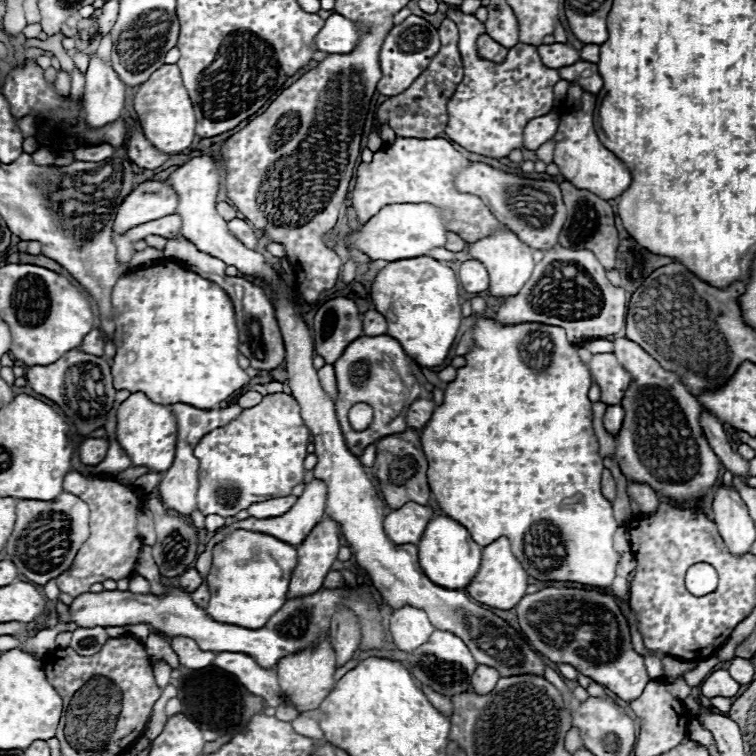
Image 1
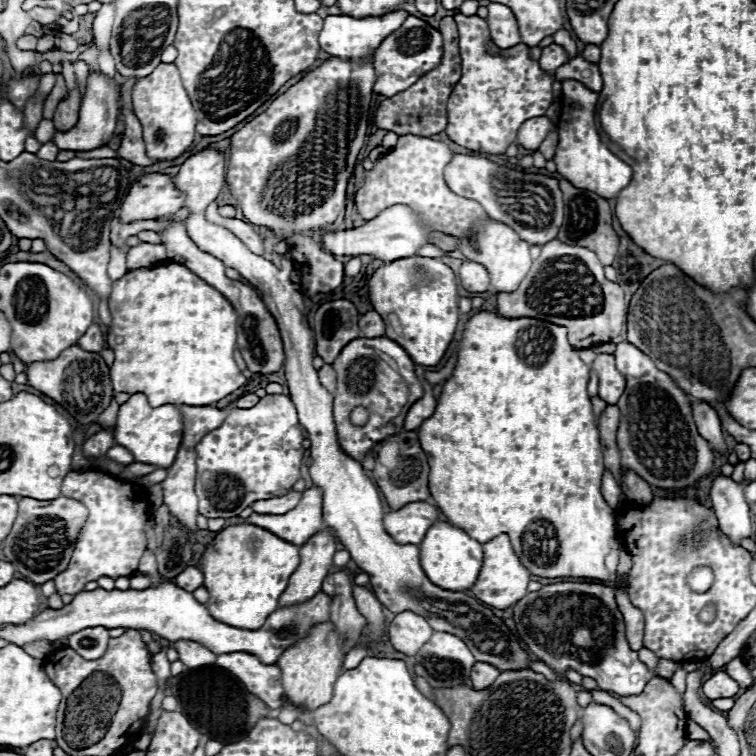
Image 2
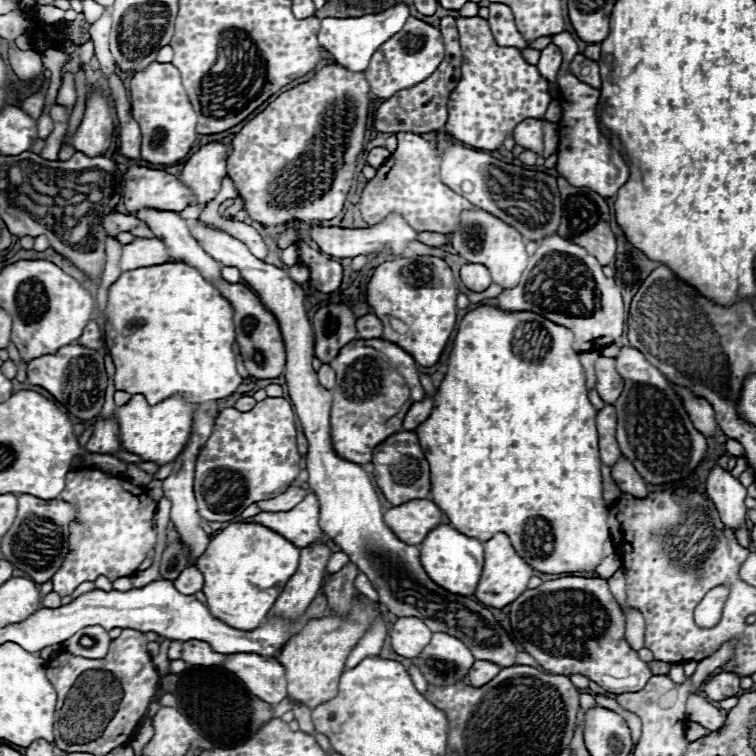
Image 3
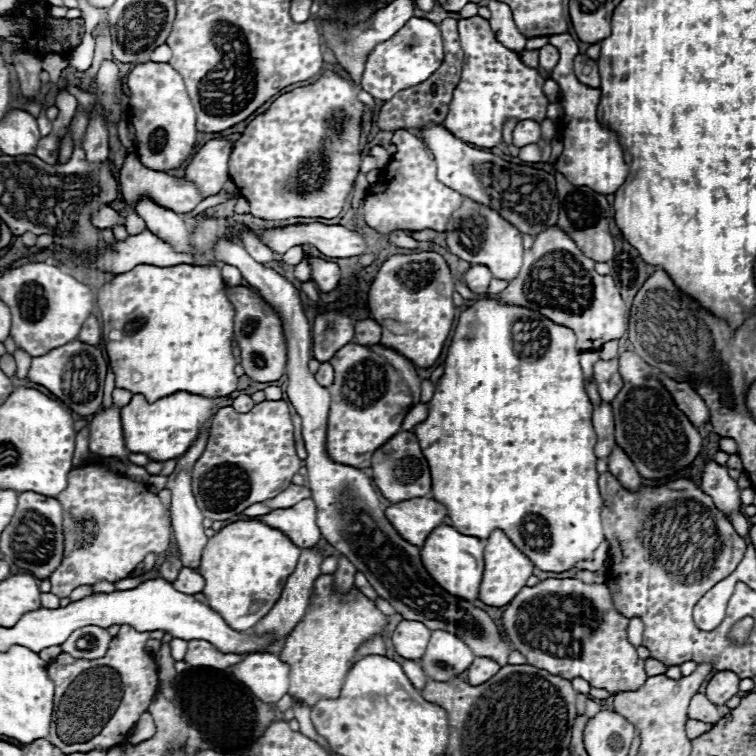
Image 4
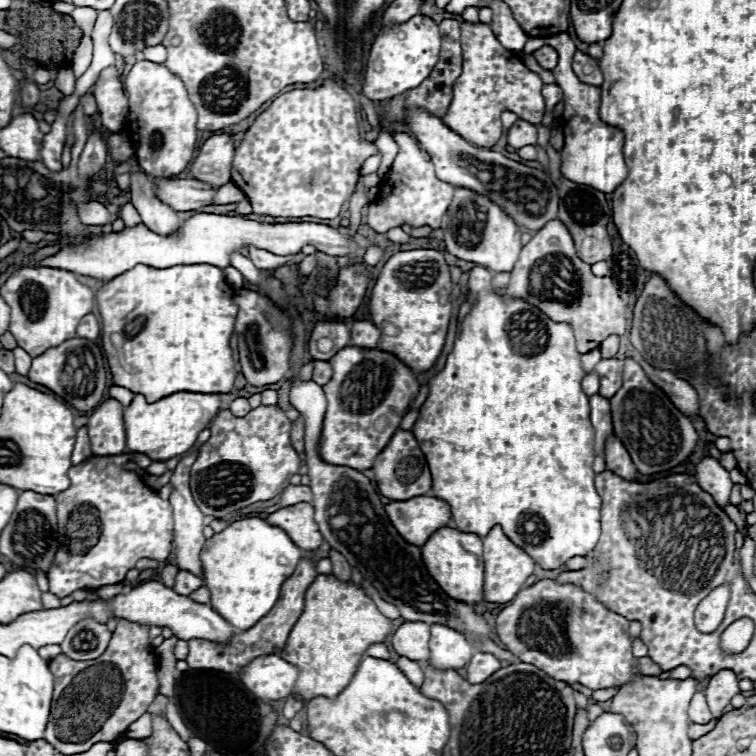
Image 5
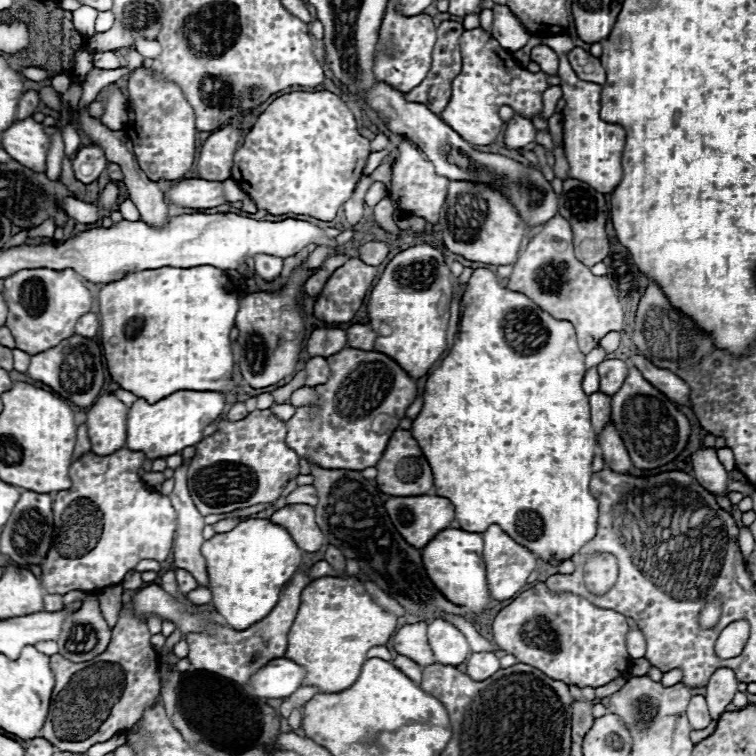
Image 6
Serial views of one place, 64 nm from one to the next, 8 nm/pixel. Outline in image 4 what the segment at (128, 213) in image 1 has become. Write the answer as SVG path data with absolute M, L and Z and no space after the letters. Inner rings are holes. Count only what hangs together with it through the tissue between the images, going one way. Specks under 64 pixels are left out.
M128 154L122 168L120 168L120 188L122 188L122 196L124 200L134 206L134 202L138 202L138 198L148 196L154 202L158 202L160 206L166 206L178 214L186 214L190 210L194 210L194 206L198 202L204 200L204 196L200 194L198 186L194 182L188 182L184 178L174 178L170 174L162 174L162 172L154 172L154 170L146 170L146 166L142 166L138 162L136 154Z

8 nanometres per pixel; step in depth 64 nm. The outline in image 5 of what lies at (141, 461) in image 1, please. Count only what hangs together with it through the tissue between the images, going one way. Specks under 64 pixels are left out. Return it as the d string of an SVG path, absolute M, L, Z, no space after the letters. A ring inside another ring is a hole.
M176 392L176 394L170 394L170 396L154 402L154 404L148 404L146 398L136 394L130 408L124 410L128 450L146 454L152 460L168 460L172 456L180 456L196 444L198 434L204 428L208 428L208 424L216 418L218 412L220 412L220 396L218 394Z

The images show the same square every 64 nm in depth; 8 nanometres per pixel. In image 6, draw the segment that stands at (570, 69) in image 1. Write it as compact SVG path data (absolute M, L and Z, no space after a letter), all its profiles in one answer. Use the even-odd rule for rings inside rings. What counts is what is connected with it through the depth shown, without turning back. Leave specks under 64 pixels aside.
M572 48L568 52L568 62L570 62L572 70L576 72L576 76L580 80L594 82L594 84L604 84L606 82L606 72L604 72L600 60L594 58L592 54L588 54L586 50Z

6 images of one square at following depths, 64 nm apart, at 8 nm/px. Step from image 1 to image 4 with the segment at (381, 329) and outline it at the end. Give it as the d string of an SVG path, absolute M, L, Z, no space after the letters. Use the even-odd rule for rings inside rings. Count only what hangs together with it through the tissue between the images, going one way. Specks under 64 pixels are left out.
M358 320L354 324L356 332L352 342L354 344L362 344L362 346L374 346L380 342L380 324L376 320Z

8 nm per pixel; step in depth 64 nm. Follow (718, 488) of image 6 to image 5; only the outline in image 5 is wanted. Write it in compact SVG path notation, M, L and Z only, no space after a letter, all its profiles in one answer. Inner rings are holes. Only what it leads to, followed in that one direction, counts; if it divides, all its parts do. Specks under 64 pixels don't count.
M704 456L696 466L696 478L702 490L714 496L718 506L726 506L734 482L728 476L728 470L720 466L720 462L712 456Z

